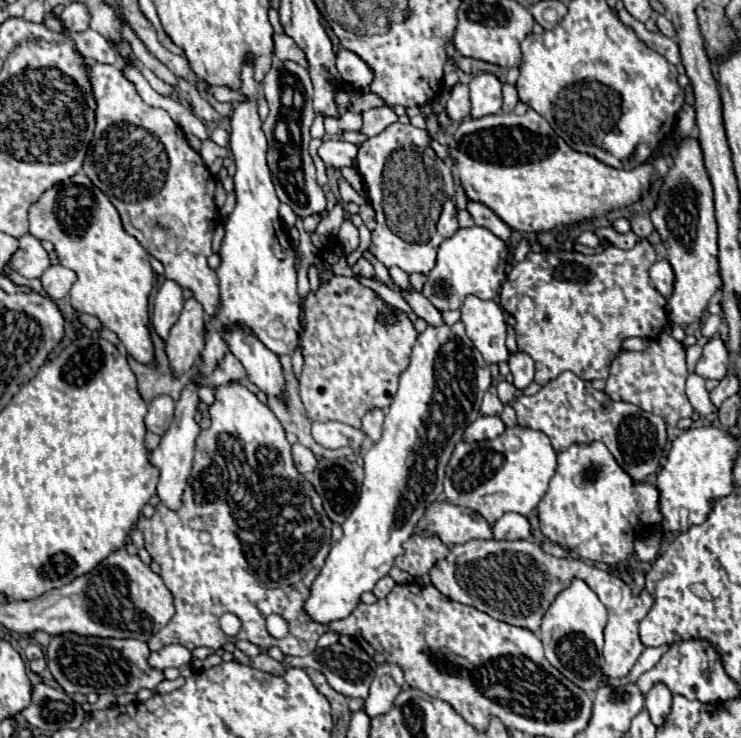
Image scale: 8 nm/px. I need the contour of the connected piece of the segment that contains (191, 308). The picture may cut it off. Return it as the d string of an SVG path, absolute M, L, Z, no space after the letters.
M194 297L188 299L166 339L166 353L174 375L188 371L200 357L200 349L204 349L204 321L202 305Z

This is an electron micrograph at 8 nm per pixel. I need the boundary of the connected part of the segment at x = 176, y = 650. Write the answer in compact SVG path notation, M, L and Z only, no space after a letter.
M166 645L160 651L154 651L148 655L148 663L154 669L166 669L166 667L180 667L190 663L192 655L186 647L182 645Z

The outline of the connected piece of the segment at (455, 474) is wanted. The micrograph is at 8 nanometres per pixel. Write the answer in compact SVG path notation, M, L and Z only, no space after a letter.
M508 427L500 437L492 441L480 441L480 443L458 443L450 463L446 467L446 479L444 479L444 495L448 497L450 503L468 507L482 515L488 523L498 521L504 513L520 513L528 515L538 501L544 497L548 491L548 483L552 475L556 473L556 453L548 441L548 437L540 431L534 429L524 429L524 427Z

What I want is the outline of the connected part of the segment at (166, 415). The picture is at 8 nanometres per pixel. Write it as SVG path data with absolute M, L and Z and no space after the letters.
M160 395L156 397L150 407L148 407L148 415L146 415L146 429L156 433L156 435L164 435L164 429L168 429L168 425L172 423L172 413L174 413L174 399L168 395Z

